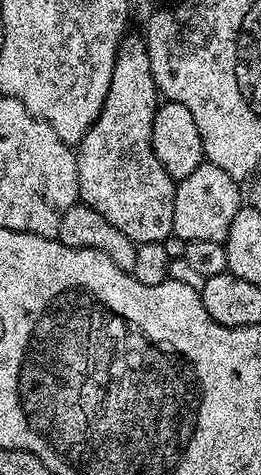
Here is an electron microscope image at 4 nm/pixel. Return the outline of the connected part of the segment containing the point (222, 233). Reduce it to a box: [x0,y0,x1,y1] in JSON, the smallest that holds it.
[172,161,242,243]

